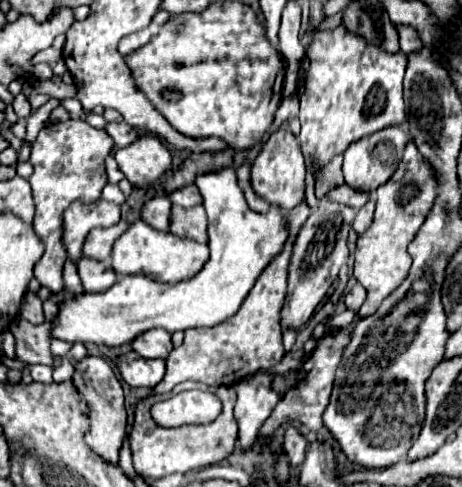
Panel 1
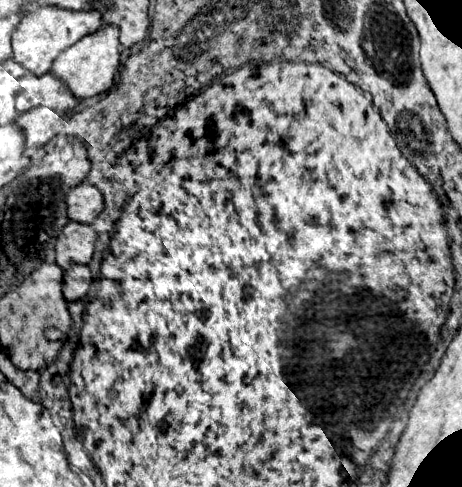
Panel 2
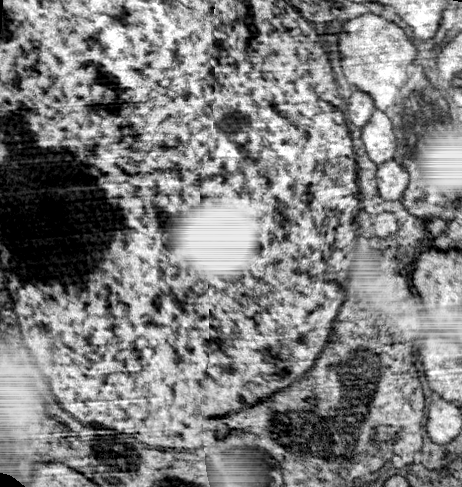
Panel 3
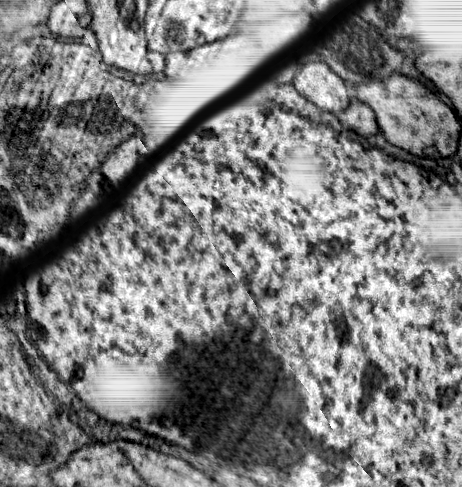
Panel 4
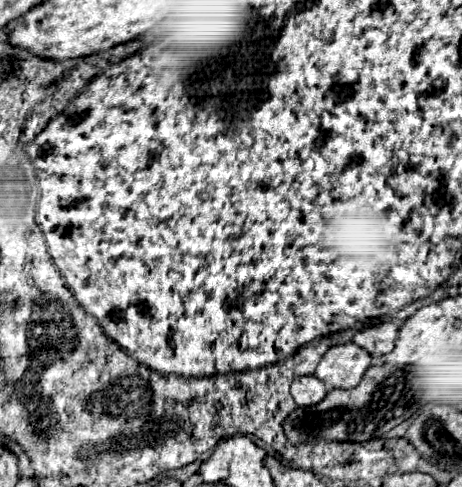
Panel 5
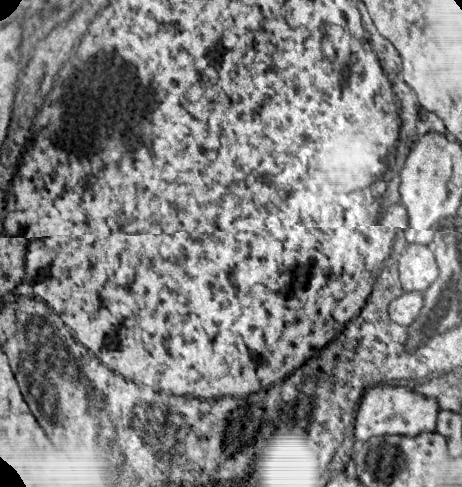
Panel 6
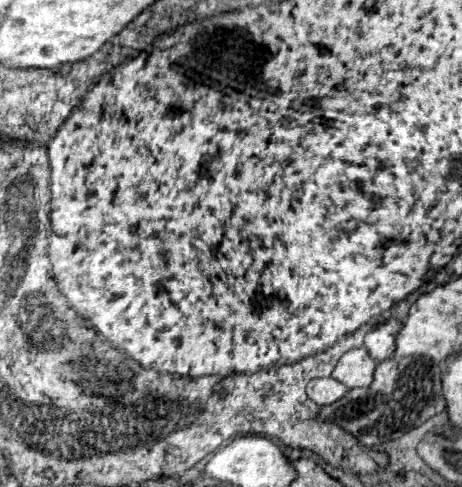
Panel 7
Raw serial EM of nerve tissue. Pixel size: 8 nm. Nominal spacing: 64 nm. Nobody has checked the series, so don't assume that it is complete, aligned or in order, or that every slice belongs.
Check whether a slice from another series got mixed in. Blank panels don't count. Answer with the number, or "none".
1

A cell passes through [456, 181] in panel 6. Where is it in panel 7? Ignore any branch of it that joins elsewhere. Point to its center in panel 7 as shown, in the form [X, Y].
[440, 322]

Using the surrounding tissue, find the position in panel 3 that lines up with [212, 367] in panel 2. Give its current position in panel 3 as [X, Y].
[199, 144]

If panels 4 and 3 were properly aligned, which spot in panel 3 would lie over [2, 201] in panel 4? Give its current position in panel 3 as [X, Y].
[264, 466]

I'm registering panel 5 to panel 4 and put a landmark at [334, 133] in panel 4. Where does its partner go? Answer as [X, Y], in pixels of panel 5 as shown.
[343, 324]

